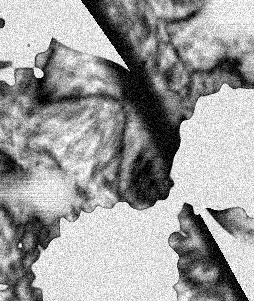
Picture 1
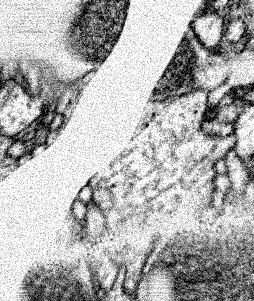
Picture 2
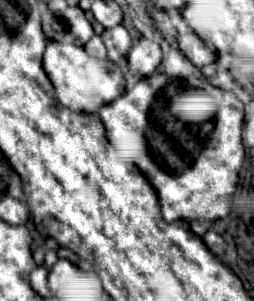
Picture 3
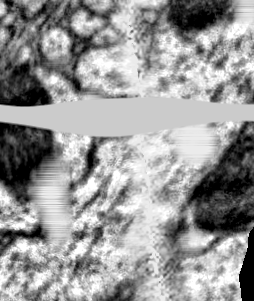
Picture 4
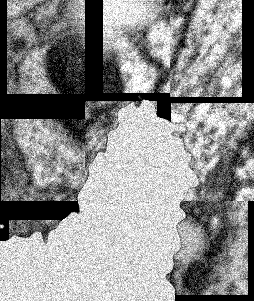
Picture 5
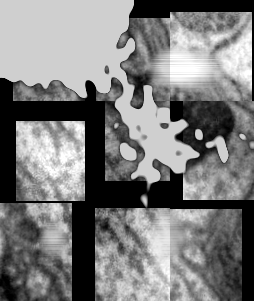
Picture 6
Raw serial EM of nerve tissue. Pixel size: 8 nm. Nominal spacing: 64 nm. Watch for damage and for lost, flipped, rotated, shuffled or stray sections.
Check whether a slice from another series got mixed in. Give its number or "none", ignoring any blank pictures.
2

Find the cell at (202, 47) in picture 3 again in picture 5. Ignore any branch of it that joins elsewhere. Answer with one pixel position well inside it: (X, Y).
(46, 13)

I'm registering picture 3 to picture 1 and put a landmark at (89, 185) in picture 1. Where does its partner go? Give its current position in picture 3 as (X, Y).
(100, 171)

